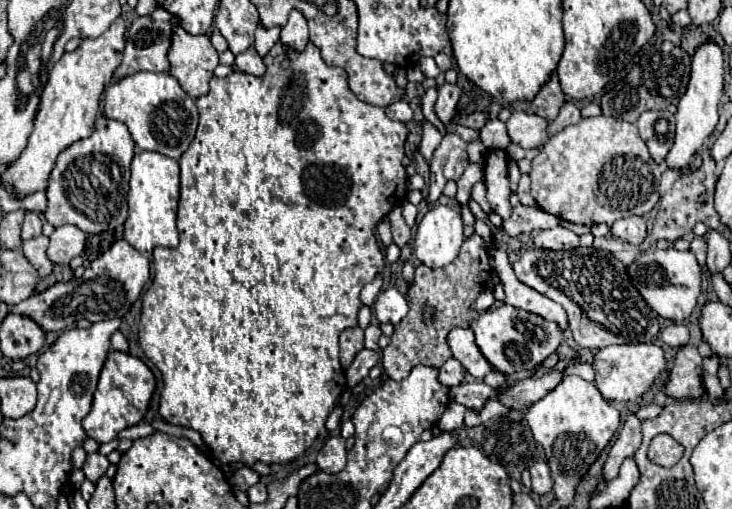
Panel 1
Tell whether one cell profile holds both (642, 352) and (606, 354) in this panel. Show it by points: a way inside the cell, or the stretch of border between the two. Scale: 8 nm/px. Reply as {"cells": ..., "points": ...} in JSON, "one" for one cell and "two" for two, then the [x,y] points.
{"cells":"one","points":[[626,351]]}

